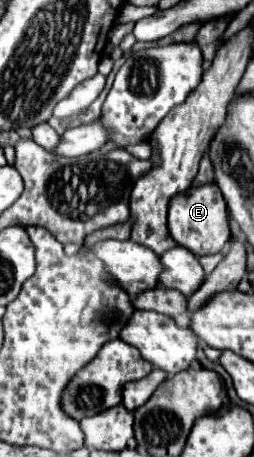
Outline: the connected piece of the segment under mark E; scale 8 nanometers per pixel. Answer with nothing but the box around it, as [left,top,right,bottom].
[169,184,231,256]

